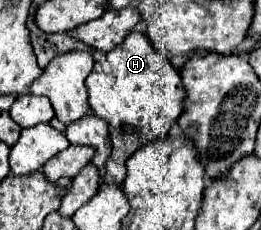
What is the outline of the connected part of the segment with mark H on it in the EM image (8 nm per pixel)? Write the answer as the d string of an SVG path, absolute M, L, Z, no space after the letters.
M130 32L122 44L106 52L104 62L96 62L86 78L92 112L110 124L112 154L106 160L106 184L122 184L126 178L126 160L146 142L166 136L172 122L182 114L184 88L176 68L150 46L142 32Z

